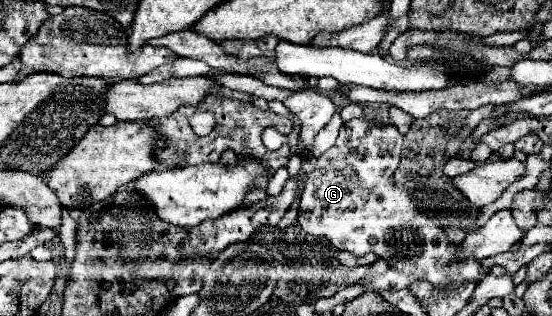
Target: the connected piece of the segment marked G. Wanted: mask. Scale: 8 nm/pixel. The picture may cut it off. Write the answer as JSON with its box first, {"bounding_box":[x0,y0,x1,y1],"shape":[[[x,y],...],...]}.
{"bounding_box":[297,117,479,287],"shape":[[[369,117],[345,121],[335,145],[319,157],[303,189],[297,225],[315,237],[325,237],[341,251],[355,255],[373,251],[377,257],[395,263],[395,269],[437,287],[445,287],[449,281],[479,281],[479,263],[475,257],[469,257],[467,263],[443,267],[455,261],[455,245],[447,243],[445,231],[439,229],[437,221],[421,215],[421,207],[405,187],[391,183],[391,175],[399,165],[401,147],[403,135],[391,123],[377,123]]]}

